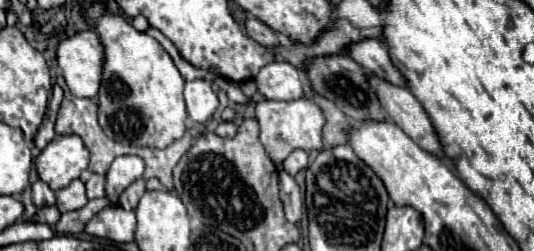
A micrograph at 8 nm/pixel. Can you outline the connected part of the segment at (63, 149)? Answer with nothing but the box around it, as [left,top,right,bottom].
[35,135,89,191]

